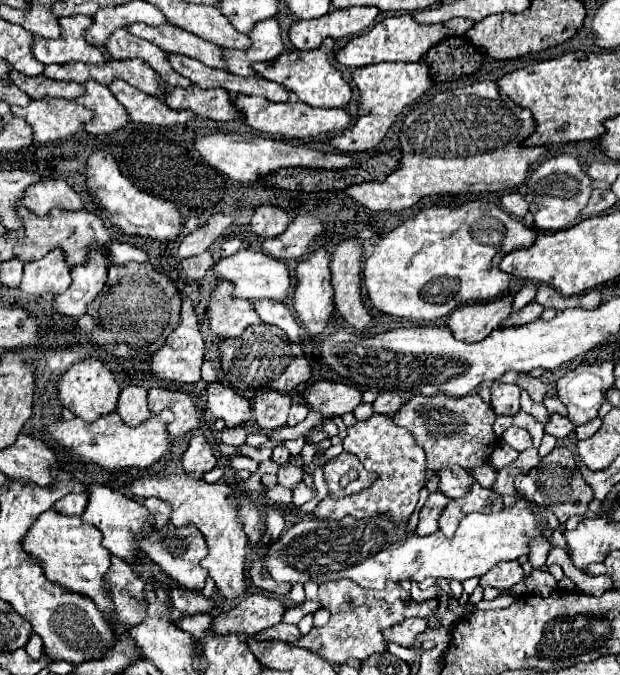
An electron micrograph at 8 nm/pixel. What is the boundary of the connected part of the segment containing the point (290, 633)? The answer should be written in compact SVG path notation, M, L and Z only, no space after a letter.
M277 624L273 628L267 628L263 632L259 632L259 636L255 636L257 640L267 640L267 638L277 638L277 640L283 640L283 642L297 642L301 638L301 632L295 624Z

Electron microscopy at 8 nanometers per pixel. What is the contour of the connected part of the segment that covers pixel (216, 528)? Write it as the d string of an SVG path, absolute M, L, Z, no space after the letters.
M173 474L165 478L139 478L129 480L127 486L135 496L141 498L161 498L173 506L171 522L173 526L197 526L201 534L207 540L209 554L201 560L201 566L209 572L209 576L215 580L215 588L219 598L227 602L239 602L247 596L249 584L247 584L247 572L245 572L245 556L247 556L247 534L243 532L243 526L237 518L237 504L229 500L227 496L233 492L225 482L207 484L201 478L193 474Z

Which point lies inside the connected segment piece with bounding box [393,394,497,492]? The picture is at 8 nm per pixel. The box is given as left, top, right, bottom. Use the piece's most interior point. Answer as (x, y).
(453, 431)

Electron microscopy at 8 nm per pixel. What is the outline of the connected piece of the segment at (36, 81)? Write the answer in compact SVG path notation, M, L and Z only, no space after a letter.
M11 72L11 82L17 84L23 92L27 92L33 100L35 98L67 98L75 100L83 96L83 84L77 82L57 82L47 76L23 76L21 72Z

